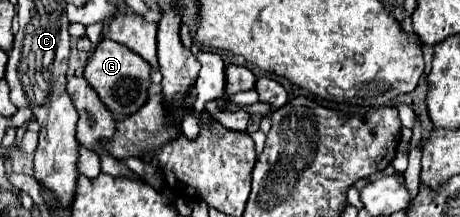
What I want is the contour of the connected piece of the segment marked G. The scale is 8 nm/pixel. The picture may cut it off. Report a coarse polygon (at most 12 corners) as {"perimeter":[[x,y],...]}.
{"perimeter":[[102,38],[84,78],[106,108],[130,116],[146,104],[150,64]]}

